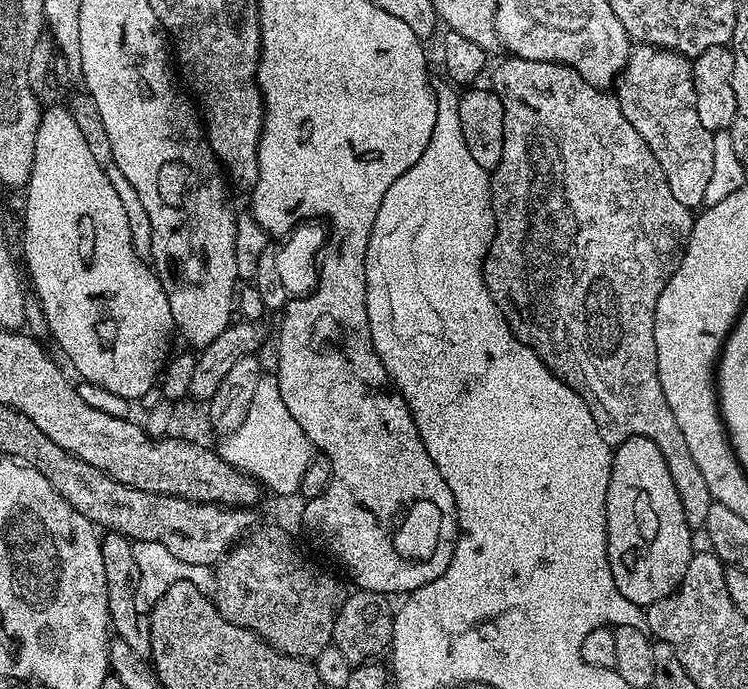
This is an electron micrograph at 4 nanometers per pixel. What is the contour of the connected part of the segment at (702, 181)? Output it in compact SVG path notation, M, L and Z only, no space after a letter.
M655 46L639 47L629 55L627 64L617 76L614 95L622 114L658 159L674 198L687 208L701 207L714 170L714 134L706 130L698 119L691 59Z

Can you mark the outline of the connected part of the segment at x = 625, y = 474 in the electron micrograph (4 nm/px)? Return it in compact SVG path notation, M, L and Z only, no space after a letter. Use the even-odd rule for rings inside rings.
M635 436L615 445L610 486L606 490L606 534L608 561L610 574L614 574L614 586L618 586L618 590L626 594L630 602L641 606L653 604L658 602L658 598L666 598L666 594L670 594L682 582L686 566L690 566L690 558L694 554L694 530L686 522L682 498L678 498L678 490L674 490L674 478L670 478L666 458L662 458L662 450L658 450L658 446L650 442L650 438Z

